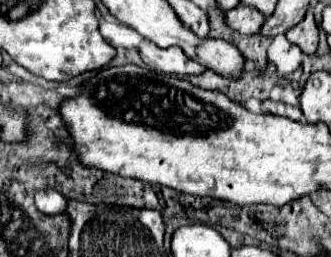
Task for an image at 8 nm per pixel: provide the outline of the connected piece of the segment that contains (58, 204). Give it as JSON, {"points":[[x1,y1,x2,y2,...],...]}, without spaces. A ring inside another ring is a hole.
{"points":[[47,187,47,189,35,193,35,207,45,215,65,213,65,205,67,205,67,199,55,189]]}

